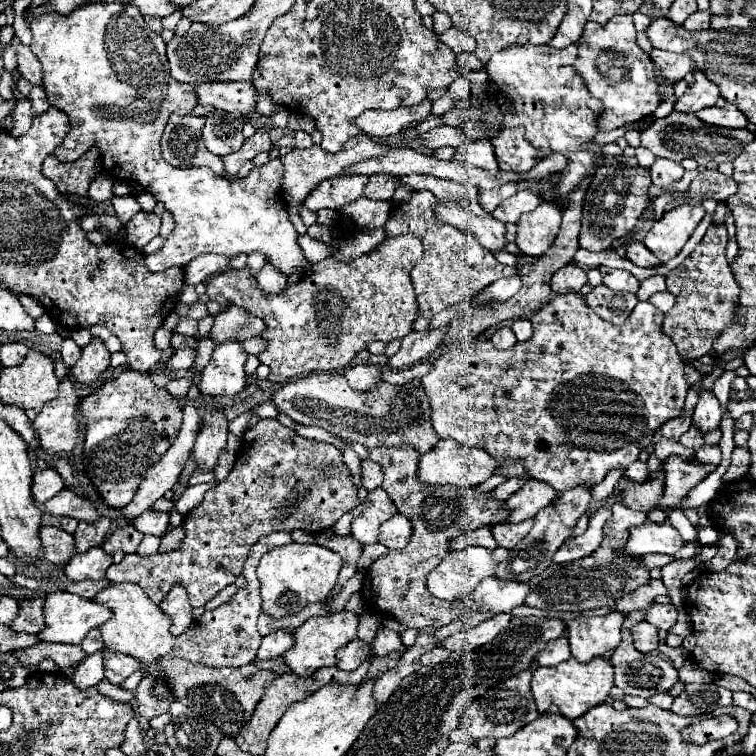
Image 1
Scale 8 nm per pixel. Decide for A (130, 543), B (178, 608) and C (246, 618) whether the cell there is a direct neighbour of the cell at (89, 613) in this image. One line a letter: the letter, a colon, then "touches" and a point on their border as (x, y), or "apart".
A: apart
B: apart
C: touches (104, 606)

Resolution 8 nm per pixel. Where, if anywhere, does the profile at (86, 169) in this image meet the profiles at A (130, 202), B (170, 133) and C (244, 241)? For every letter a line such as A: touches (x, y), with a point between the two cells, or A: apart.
A: apart
B: apart
C: touches (81, 156)

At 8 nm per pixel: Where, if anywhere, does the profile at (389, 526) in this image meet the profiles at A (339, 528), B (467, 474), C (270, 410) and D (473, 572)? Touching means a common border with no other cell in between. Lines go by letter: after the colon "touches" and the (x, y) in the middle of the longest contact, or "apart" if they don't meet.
A: apart
B: apart
C: apart
D: apart

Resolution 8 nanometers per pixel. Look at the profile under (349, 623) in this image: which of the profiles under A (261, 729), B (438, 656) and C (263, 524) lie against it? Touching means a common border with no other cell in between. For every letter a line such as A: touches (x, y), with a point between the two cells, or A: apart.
A: touches (313, 672)
B: apart
C: apart

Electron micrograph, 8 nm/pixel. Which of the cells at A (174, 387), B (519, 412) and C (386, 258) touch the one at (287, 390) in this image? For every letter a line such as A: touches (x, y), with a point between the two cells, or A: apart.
A: apart
B: touches (431, 411)
C: touches (309, 374)

